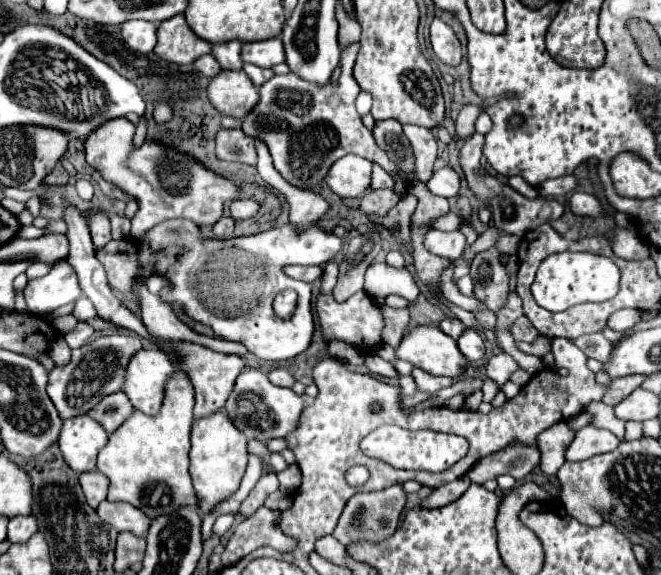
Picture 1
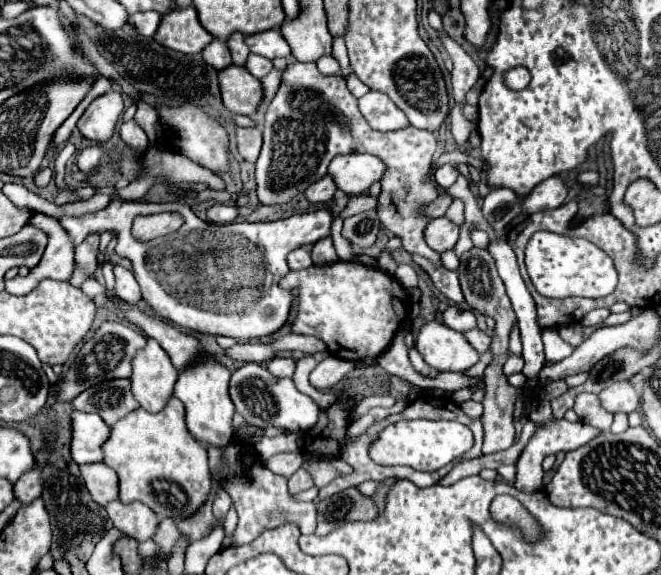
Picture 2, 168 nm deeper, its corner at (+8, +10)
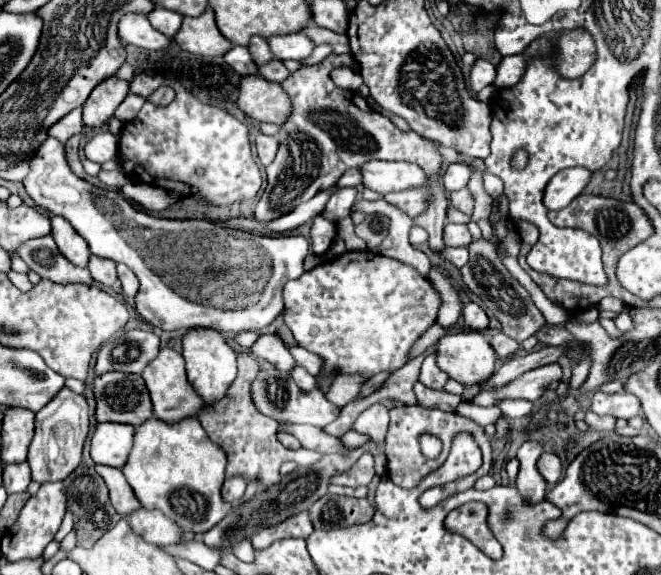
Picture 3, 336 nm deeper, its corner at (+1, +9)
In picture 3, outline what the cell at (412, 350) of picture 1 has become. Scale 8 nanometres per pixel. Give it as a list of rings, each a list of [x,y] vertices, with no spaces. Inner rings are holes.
[[[465,331],[465,333],[449,333],[439,339],[437,349],[437,365],[455,381],[461,385],[481,385],[495,373],[495,351],[491,349],[489,337],[477,331]]]

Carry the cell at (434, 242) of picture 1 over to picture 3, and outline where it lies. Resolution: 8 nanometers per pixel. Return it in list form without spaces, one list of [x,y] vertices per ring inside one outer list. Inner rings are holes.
[[[455,223],[445,225],[443,239],[445,239],[445,245],[449,245],[449,247],[461,247],[461,245],[467,247],[473,241],[467,225],[455,225]]]

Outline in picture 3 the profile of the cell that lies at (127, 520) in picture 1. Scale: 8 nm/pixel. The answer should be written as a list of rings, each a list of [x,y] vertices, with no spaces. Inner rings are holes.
[[[137,509],[135,513],[131,513],[127,517],[127,521],[129,521],[131,529],[135,533],[139,533],[147,543],[153,543],[159,547],[173,545],[183,539],[183,531],[179,529],[179,525],[175,525],[175,521],[167,519],[159,511]]]

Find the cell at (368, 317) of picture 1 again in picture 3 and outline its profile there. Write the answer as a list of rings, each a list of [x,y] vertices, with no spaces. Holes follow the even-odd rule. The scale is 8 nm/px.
[[[347,251],[327,263],[305,271],[299,279],[287,281],[283,287],[285,323],[297,345],[323,359],[321,371],[331,375],[377,375],[381,371],[397,371],[409,361],[413,343],[437,321],[441,297],[427,277],[411,265],[371,251]]]

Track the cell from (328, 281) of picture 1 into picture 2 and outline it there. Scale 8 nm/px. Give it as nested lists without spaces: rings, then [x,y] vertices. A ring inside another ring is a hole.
[[[322,238],[320,242],[314,244],[312,248],[312,260],[314,264],[336,264],[338,256],[336,256],[336,248],[332,244],[332,238]]]

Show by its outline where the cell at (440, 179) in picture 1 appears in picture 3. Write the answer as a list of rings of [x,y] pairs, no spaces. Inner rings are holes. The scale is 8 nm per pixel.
[[[465,163],[447,165],[445,175],[443,175],[445,191],[451,193],[451,191],[457,191],[457,189],[463,189],[467,185],[467,181],[469,181],[469,175],[471,175],[471,169]]]

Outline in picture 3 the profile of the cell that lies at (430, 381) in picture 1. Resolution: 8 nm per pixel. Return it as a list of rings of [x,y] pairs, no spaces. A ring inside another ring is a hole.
[[[429,355],[425,361],[423,361],[423,367],[421,367],[421,375],[419,375],[419,381],[431,389],[443,389],[443,385],[447,383],[447,373],[443,373],[439,367],[437,367],[437,361],[435,361],[435,355]]]

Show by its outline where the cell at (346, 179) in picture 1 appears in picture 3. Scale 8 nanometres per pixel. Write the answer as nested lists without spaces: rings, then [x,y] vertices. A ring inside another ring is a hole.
[[[369,161],[361,165],[363,187],[381,195],[425,185],[425,173],[415,163],[403,161]]]

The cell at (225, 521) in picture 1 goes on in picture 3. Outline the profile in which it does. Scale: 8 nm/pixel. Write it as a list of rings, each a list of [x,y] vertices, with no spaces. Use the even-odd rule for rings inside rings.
[[[227,477],[223,483],[223,499],[229,503],[237,503],[247,487],[247,479],[245,477]]]

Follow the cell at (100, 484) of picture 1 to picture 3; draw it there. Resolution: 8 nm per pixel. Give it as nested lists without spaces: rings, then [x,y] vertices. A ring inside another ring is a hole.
[[[95,465],[95,471],[105,479],[107,487],[109,487],[109,495],[111,495],[111,503],[117,509],[119,515],[127,517],[129,513],[133,513],[135,509],[141,507],[139,499],[135,497],[131,485],[125,481],[121,469],[117,467],[109,467],[109,465]]]

